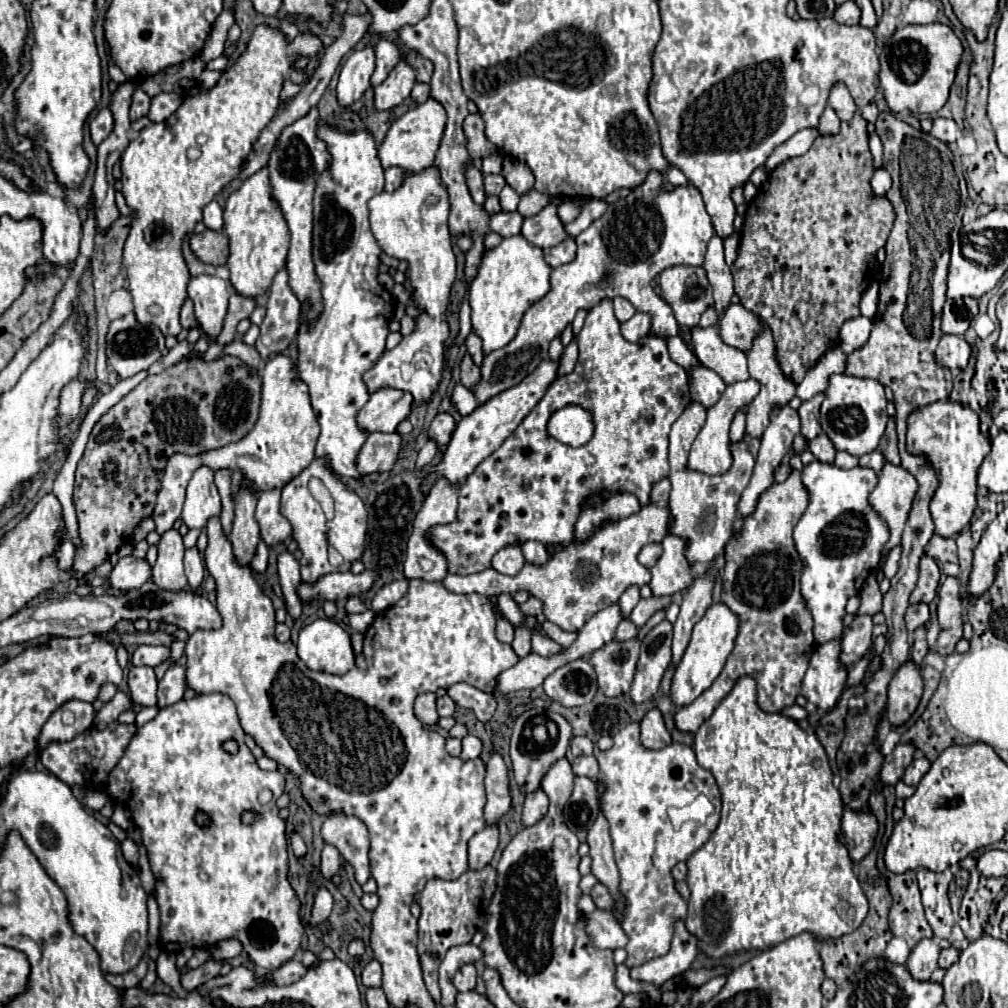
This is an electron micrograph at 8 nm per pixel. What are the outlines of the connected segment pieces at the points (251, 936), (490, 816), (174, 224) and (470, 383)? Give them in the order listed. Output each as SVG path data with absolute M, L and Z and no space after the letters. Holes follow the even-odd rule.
M200 694L194 696L192 700L180 700L172 706L166 706L158 712L158 716L154 720L150 720L148 724L144 724L142 728L138 728L136 736L132 738L132 742L126 748L126 754L122 756L122 760L118 762L118 766L110 772L108 778L108 794L116 804L124 804L134 820L134 824L140 828L142 832L142 842L148 850L148 860L150 860L150 868L156 876L156 900L160 906L160 942L162 948L168 952L178 954L184 948L210 948L222 940L230 940L236 938L240 940L240 944L244 946L244 952L250 956L250 960L264 970L274 970L278 966L282 966L284 962L292 960L294 954L300 950L300 942L302 942L302 922L300 922L300 900L294 892L294 888L288 882L288 838L286 838L286 824L284 820L278 816L278 806L276 806L276 798L284 792L284 776L282 772L266 772L260 770L252 752L248 750L248 746L244 744L244 730L238 722L236 716L236 706L234 702L226 696L226 694ZM226 738L236 738L238 740L238 754L228 754L222 750L222 742ZM262 788L270 788L274 794L274 800L266 806L262 806L258 802L258 792ZM244 810L252 810L252 812L260 812L260 816L252 822L252 824L244 824L242 812ZM194 812L204 812L208 816L208 824L200 826L194 822Z
M498 752L492 754L490 762L486 764L486 808L484 818L488 824L496 824L502 814L510 808L510 792L508 792L508 770Z
M258 26L252 34L252 40L248 42L246 52L238 58L238 62L230 68L226 68L224 76L220 78L220 84L198 94L198 96L186 96L182 106L164 122L148 124L140 130L138 138L134 138L128 148L124 150L120 162L122 162L122 194L130 208L134 208L136 218L130 230L130 236L124 244L124 268L126 268L126 280L128 290L134 298L136 306L136 318L142 324L156 324L164 336L178 336L180 334L180 322L178 312L186 298L186 286L190 280L186 262L182 258L180 246L186 232L192 232L194 224L202 220L202 208L230 182L238 176L240 164L246 158L246 154L252 150L254 140L262 132L262 128L274 118L280 106L280 88L286 78L292 82L304 84L308 80L308 72L296 72L292 68L292 60L298 56L310 56L308 70L318 66L322 42L312 34L298 36L292 44L284 40L284 34L280 30L272 30L268 26ZM198 136L206 136L204 144L198 144ZM188 148L200 148L202 154L198 160L188 160L186 150ZM150 306L160 306L160 314L150 314Z
M466 354L464 356L464 360L462 360L462 372L460 372L460 376L462 376L462 386L466 386L468 390L474 390L474 386L482 380L482 374L480 374L480 368L470 360L470 356Z

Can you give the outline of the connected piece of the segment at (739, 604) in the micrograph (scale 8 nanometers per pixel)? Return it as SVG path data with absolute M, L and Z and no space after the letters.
M764 494L760 496L760 502L754 510L754 514L744 522L742 538L728 542L724 556L726 556L726 568L722 572L722 602L738 616L738 636L732 654L726 660L724 670L716 678L716 682L702 692L690 706L678 708L674 722L680 732L696 732L704 720L708 720L714 712L714 708L720 704L720 700L732 690L734 682L748 674L758 684L758 706L764 712L782 712L786 706L792 706L802 684L802 676L808 668L808 662L816 650L814 642L814 620L810 618L810 610L806 606L806 600L800 592L800 576L802 576L802 560L798 558L792 530L798 524L798 518L802 518L806 506L810 502L810 496L806 494L806 502L764 502Z

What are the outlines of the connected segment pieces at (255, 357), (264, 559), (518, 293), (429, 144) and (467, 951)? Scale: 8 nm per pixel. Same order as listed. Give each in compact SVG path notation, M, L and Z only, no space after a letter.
M234 340L231 344L227 345L217 358L222 358L225 355L240 358L240 360L246 362L246 366L250 366L252 370L260 370L260 368L264 366L264 360L262 360L262 356L258 354L258 350L256 350L254 346L242 343L240 340Z
M264 540L258 542L256 554L254 554L254 558L252 558L250 564L252 564L254 572L264 572L266 570L266 566L268 566L268 546L266 546Z
M524 236L504 238L496 248L484 254L482 266L470 290L472 330L480 336L484 354L490 354L514 340L522 314L550 290L548 278L550 266L542 258L542 248L528 244Z
M432 98L424 104L418 104L416 108L408 110L404 116L400 116L390 126L384 142L378 148L378 158L382 162L382 168L388 170L390 166L398 166L398 168L402 168L406 172L414 172L414 174L430 168L434 162L434 154L438 150L438 144L442 140L444 124L446 124L446 112Z
M462 944L462 946L454 946L448 950L446 958L440 964L440 990L442 990L442 1006L454 1004L454 998L458 994L458 990L452 984L452 978L456 974L456 970L464 964L474 963L482 958L482 952L478 946L474 944Z

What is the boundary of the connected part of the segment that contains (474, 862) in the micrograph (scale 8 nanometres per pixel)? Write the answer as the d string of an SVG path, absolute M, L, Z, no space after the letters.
M486 826L468 842L468 865L471 870L484 868L498 848L498 826Z

